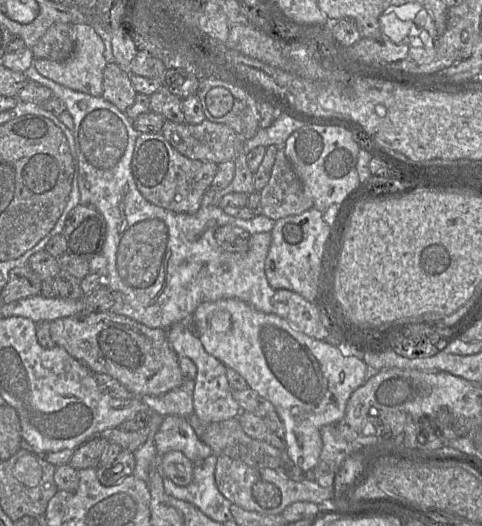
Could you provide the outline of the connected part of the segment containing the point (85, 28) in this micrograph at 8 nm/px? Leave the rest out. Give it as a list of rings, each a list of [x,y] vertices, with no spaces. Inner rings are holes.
[[[87,24],[72,25],[75,47],[72,55],[63,62],[35,59],[33,66],[44,77],[71,90],[95,97],[102,97],[103,72],[107,65],[104,57],[105,46],[94,28]]]

